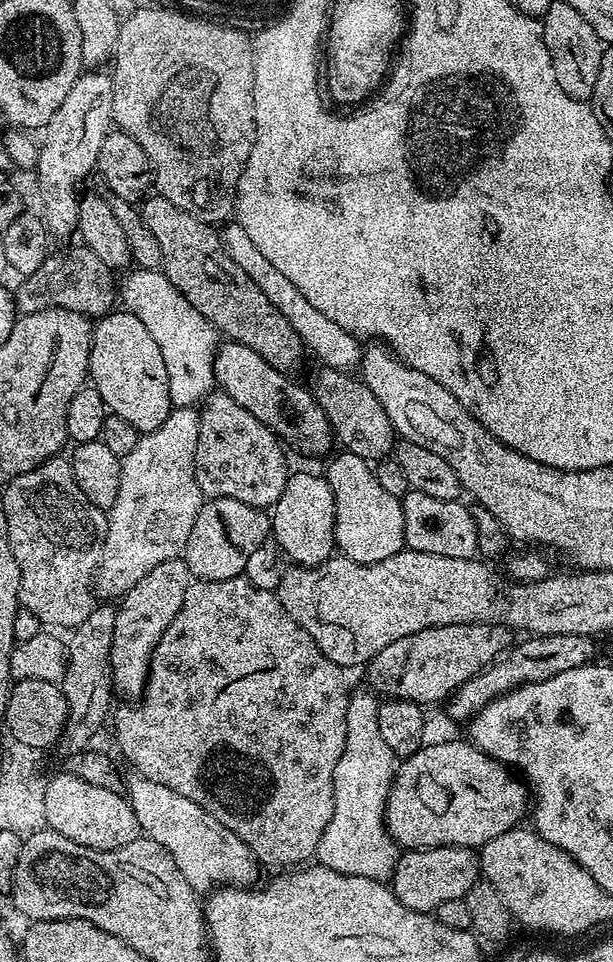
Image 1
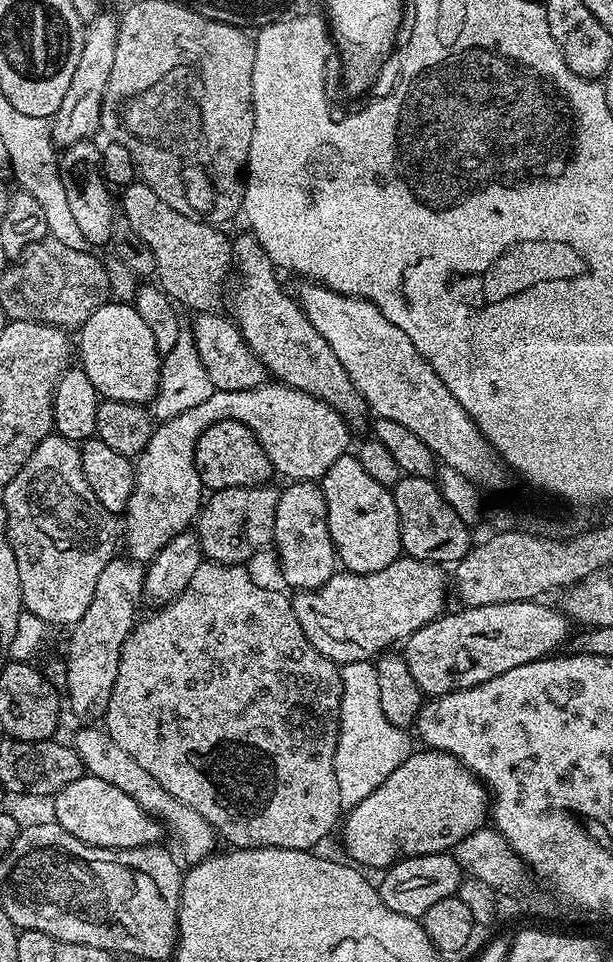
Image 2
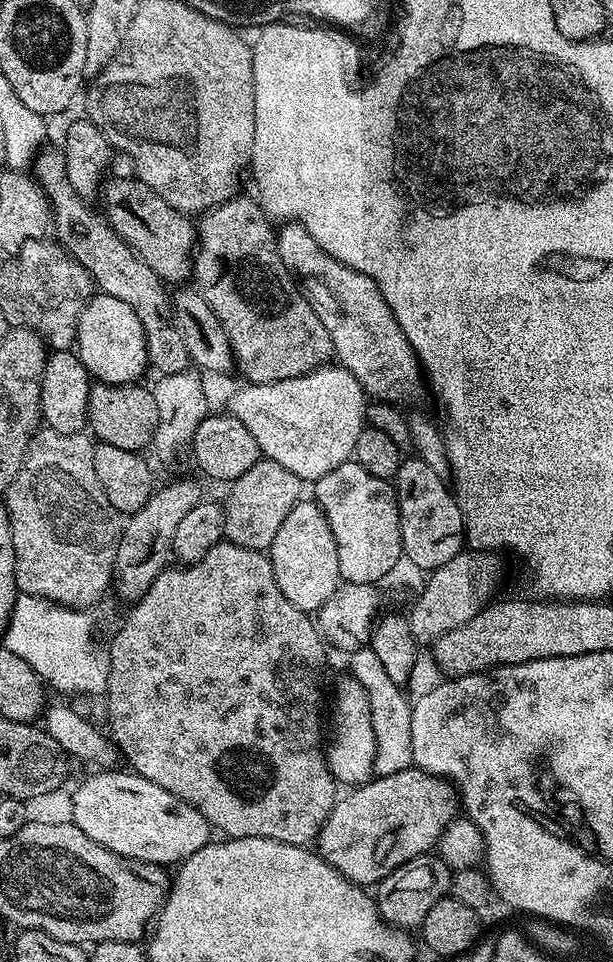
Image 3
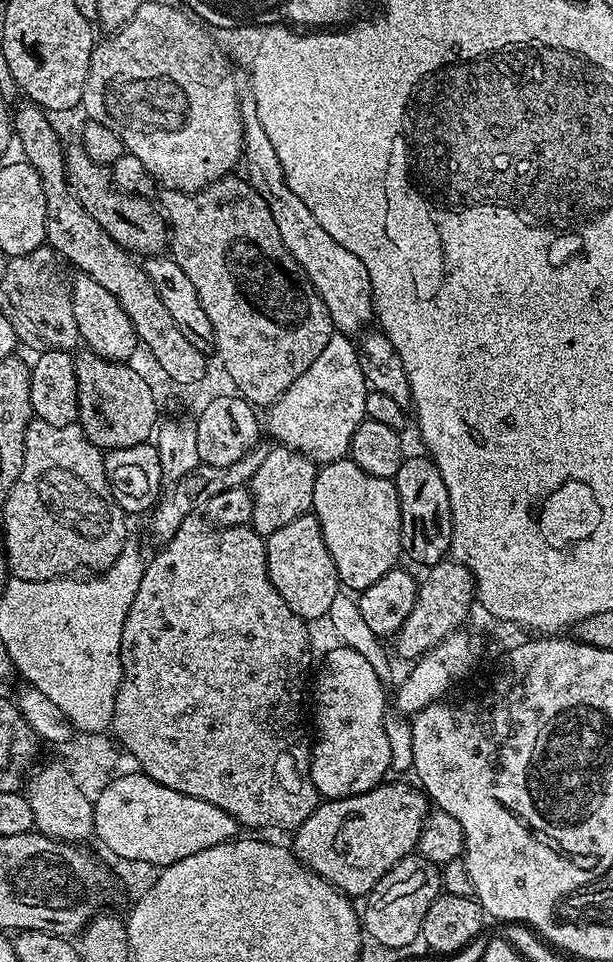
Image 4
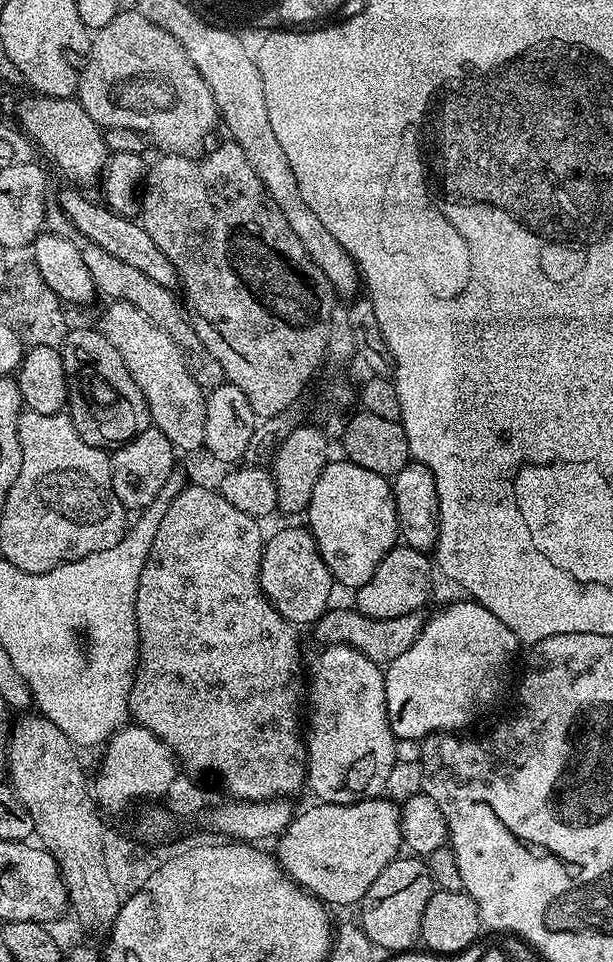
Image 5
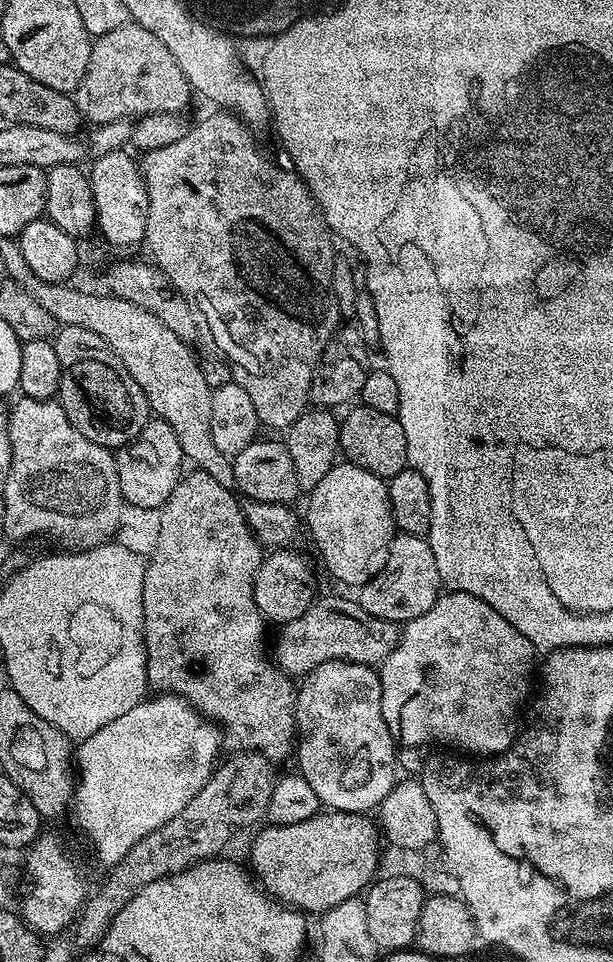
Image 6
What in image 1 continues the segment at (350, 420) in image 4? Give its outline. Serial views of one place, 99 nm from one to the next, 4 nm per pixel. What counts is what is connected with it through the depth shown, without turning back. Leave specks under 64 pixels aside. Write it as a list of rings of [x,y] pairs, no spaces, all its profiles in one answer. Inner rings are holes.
[[[173,407],[166,422],[162,422],[158,430],[143,433],[138,446],[134,446],[130,454],[122,457],[118,498],[114,498],[114,506],[106,512],[108,525],[100,561],[93,577],[93,591],[101,601],[112,602],[122,598],[131,588],[138,586],[138,582],[142,582],[142,578],[146,578],[154,566],[162,566],[162,562],[175,560],[183,553],[190,538],[190,530],[194,530],[194,518],[198,518],[198,510],[206,499],[194,478],[194,454],[198,446],[199,425],[200,414],[195,407]]]

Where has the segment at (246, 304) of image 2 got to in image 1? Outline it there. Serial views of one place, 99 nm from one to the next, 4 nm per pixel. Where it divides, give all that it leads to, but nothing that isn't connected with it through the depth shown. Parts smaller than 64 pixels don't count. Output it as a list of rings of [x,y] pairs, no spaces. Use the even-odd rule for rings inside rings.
[[[325,366],[317,369],[316,377],[310,383],[310,391],[330,422],[335,443],[343,451],[358,454],[358,458],[369,462],[391,457],[398,437],[390,418],[386,418],[386,410],[382,410],[382,402],[374,398],[374,390],[370,390],[359,375]]]

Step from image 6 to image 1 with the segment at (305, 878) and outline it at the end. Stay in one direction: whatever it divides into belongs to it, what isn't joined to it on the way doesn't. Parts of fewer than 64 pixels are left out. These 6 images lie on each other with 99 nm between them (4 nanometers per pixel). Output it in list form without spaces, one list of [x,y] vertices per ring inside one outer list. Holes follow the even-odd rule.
[[[467,739],[440,740],[437,744],[425,743],[412,756],[407,757],[397,767],[396,777],[388,795],[388,805],[384,811],[384,822],[388,832],[401,849],[471,848],[479,850],[490,838],[506,834],[506,830],[517,827],[520,820],[530,812],[530,789],[519,775],[513,774],[508,765],[480,751]]]

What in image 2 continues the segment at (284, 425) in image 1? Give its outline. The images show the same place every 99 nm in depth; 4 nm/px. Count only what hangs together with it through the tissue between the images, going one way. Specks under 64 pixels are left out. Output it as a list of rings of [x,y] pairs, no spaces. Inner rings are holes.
[[[217,311],[201,312],[195,317],[196,321],[190,325],[192,341],[198,350],[198,358],[202,358],[202,366],[206,366],[206,374],[210,374],[210,382],[217,392],[237,392],[258,388],[269,379],[270,373],[261,360],[256,357],[254,350],[242,338],[239,327],[227,315],[220,315]]]

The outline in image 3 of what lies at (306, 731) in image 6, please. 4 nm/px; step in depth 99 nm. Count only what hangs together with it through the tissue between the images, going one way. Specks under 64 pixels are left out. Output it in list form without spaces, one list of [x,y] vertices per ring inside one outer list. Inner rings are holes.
[[[344,674],[336,684],[336,697],[332,700],[332,741],[326,744],[326,759],[332,779],[341,785],[348,784],[344,786],[367,784],[373,775],[375,757],[376,743],[373,727],[370,726],[370,698],[351,674]]]

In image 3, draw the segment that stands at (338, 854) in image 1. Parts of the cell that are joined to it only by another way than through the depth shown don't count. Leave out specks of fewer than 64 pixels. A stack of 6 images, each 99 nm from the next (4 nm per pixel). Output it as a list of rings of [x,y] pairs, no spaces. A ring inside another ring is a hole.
[[[371,646],[355,649],[347,660],[347,671],[364,687],[370,698],[370,726],[373,727],[376,743],[373,773],[376,776],[389,776],[398,770],[413,767],[412,747],[410,746],[412,704],[404,697],[405,689],[392,681],[390,674],[382,666],[382,662],[378,662],[378,654],[374,654]]]

